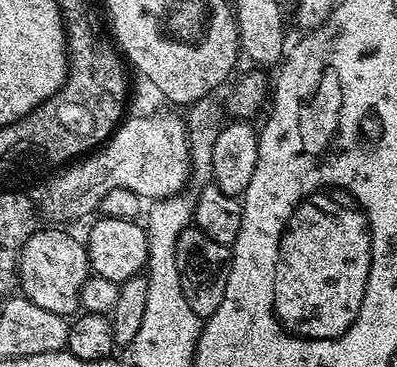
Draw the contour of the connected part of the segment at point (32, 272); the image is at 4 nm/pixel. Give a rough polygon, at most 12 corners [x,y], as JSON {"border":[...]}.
{"border":[[60,226],[33,232],[18,288],[68,318],[89,278],[87,247]]}

